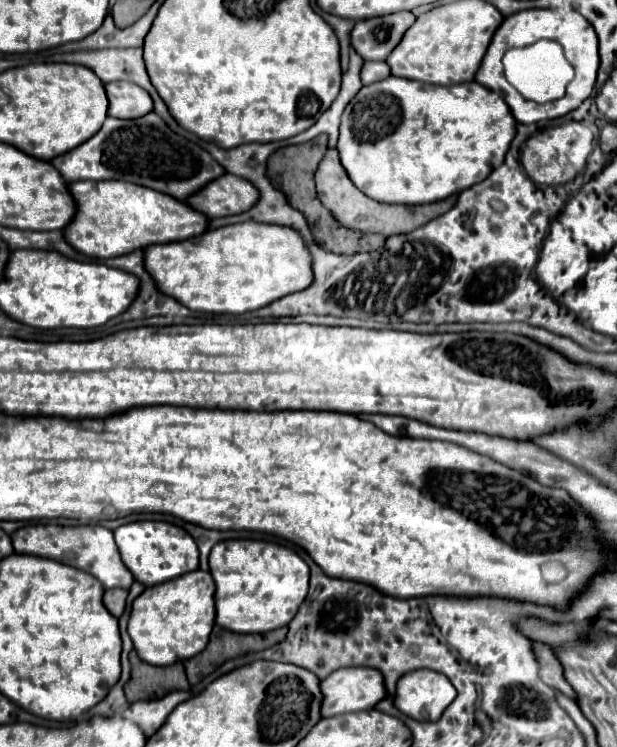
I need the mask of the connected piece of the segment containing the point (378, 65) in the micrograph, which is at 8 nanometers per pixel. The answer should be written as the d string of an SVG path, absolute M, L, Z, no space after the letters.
M366 62L360 76L362 76L362 82L368 86L372 82L388 78L390 76L390 66L386 62Z

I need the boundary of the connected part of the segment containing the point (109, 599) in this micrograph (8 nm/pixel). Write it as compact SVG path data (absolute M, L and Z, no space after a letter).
M110 588L104 592L104 606L108 608L108 612L112 612L112 616L118 618L124 612L126 596L128 596L128 590L124 588Z

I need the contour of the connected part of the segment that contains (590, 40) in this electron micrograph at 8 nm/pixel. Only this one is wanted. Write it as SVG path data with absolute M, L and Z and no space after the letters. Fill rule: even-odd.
M534 8L534 10L516 12L500 24L500 28L494 32L494 38L486 50L486 56L484 56L478 72L476 72L476 82L498 92L508 102L508 106L512 108L512 114L516 116L518 122L530 124L530 122L560 118L560 116L576 110L592 94L592 88L594 88L596 76L598 76L598 66L600 66L598 36L596 36L594 28L590 26L590 22L582 14L578 14L576 10L566 10L566 8L560 8L560 10L556 10L556 8L554 10L552 8ZM540 38L550 38L550 40L560 42L570 64L576 68L576 78L568 86L564 100L554 100L552 104L532 104L532 102L524 100L520 96L520 92L516 92L516 88L512 88L512 84L508 84L508 80L504 78L504 72L502 72L502 56L506 50L522 48L526 44L534 44Z

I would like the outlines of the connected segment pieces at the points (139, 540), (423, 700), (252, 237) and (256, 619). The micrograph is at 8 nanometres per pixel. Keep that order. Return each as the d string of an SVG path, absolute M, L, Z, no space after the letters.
M132 522L124 524L114 530L116 546L120 550L122 562L132 572L132 576L144 584L154 586L164 580L172 580L176 576L188 574L198 570L198 548L192 536L184 532L182 528L168 524L168 522Z
M414 670L398 680L394 704L398 710L402 710L406 716L414 720L436 722L442 716L442 712L448 708L448 704L452 704L454 698L456 698L456 688L450 684L450 680L444 674L436 674L434 670Z
M242 222L224 226L218 230L208 230L202 236L168 242L168 244L154 244L144 250L146 270L156 280L158 288L176 298L190 310L196 312L212 312L212 314L244 314L280 300L282 296L306 290L312 280L312 254L302 240L300 232L288 226L278 224L262 224L262 222Z
M224 540L210 552L210 574L216 584L216 624L240 634L264 634L282 628L292 620L300 600L308 594L308 566L290 548L266 540Z

